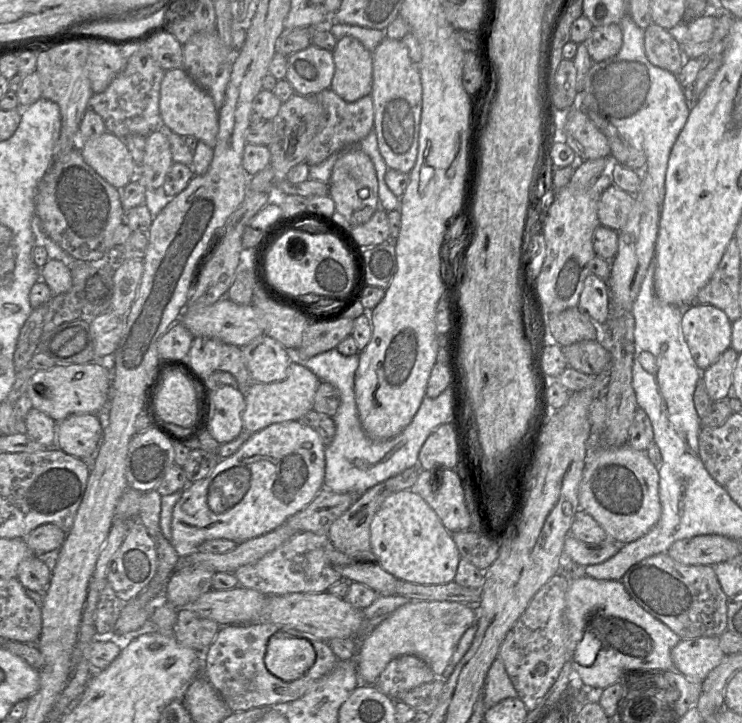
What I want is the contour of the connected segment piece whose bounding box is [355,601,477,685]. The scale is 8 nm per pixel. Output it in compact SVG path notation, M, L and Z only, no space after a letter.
M411 601L397 608L359 641L355 662L362 684L375 685L387 664L402 655L419 657L441 676L464 632L477 622L474 606L451 601Z

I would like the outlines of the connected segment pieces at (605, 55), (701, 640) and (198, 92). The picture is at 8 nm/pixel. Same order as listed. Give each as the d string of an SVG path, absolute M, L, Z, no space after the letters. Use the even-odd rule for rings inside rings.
M619 24L593 27L583 42L594 63L614 57L623 44L623 33Z
M716 636L681 639L671 651L676 671L690 681L703 681L724 656Z
M182 69L165 71L160 89L160 115L162 124L181 137L193 136L214 148L219 130L218 110L211 95Z

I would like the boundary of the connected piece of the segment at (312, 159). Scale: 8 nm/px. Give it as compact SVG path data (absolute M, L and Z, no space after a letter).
M330 88L316 94L315 98L325 108L327 122L324 128L313 137L308 145L305 162L309 166L320 164L338 150L361 141L374 129L374 104L370 95L356 102L349 103Z

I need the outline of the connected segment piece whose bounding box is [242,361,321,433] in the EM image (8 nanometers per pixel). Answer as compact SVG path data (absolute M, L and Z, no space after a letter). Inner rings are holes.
M294 361L290 365L288 374L282 381L270 384L252 382L244 391L245 410L242 413L244 430L257 433L272 424L298 421L313 410L315 394L320 383L320 379L300 361Z

